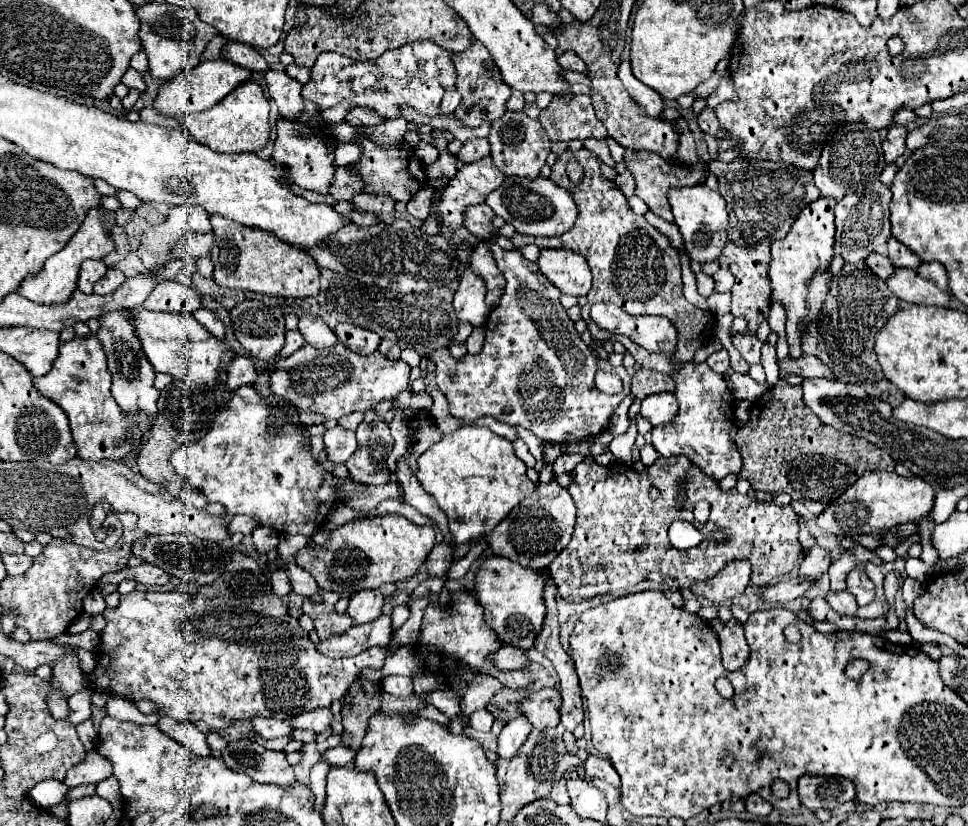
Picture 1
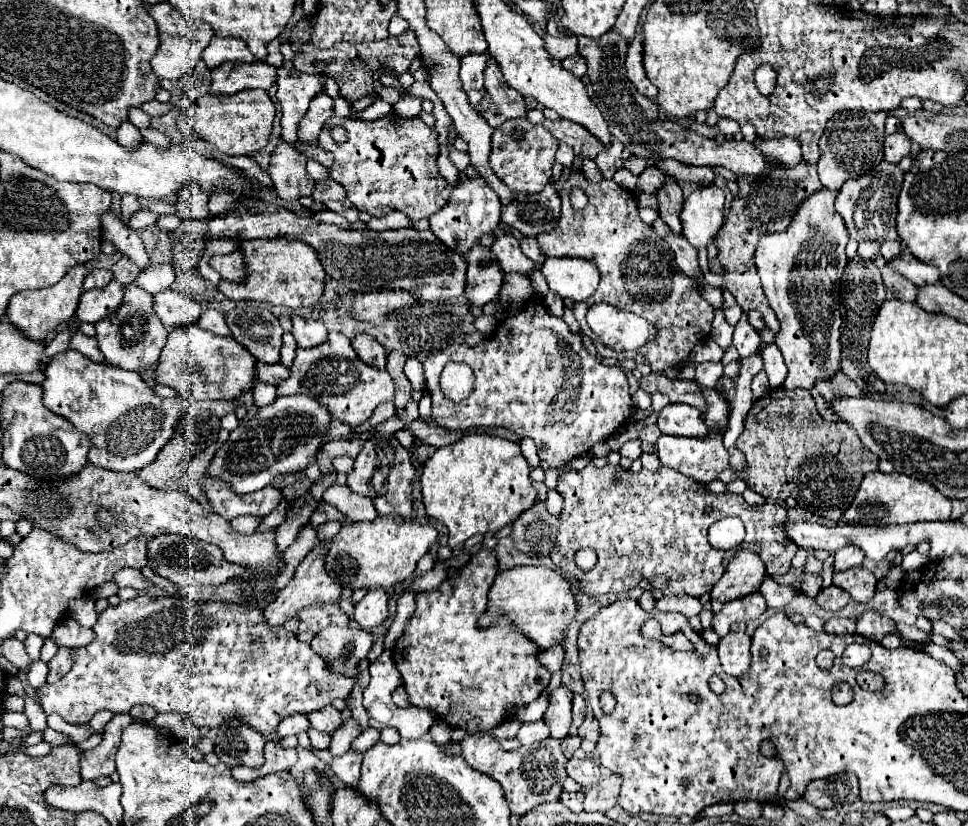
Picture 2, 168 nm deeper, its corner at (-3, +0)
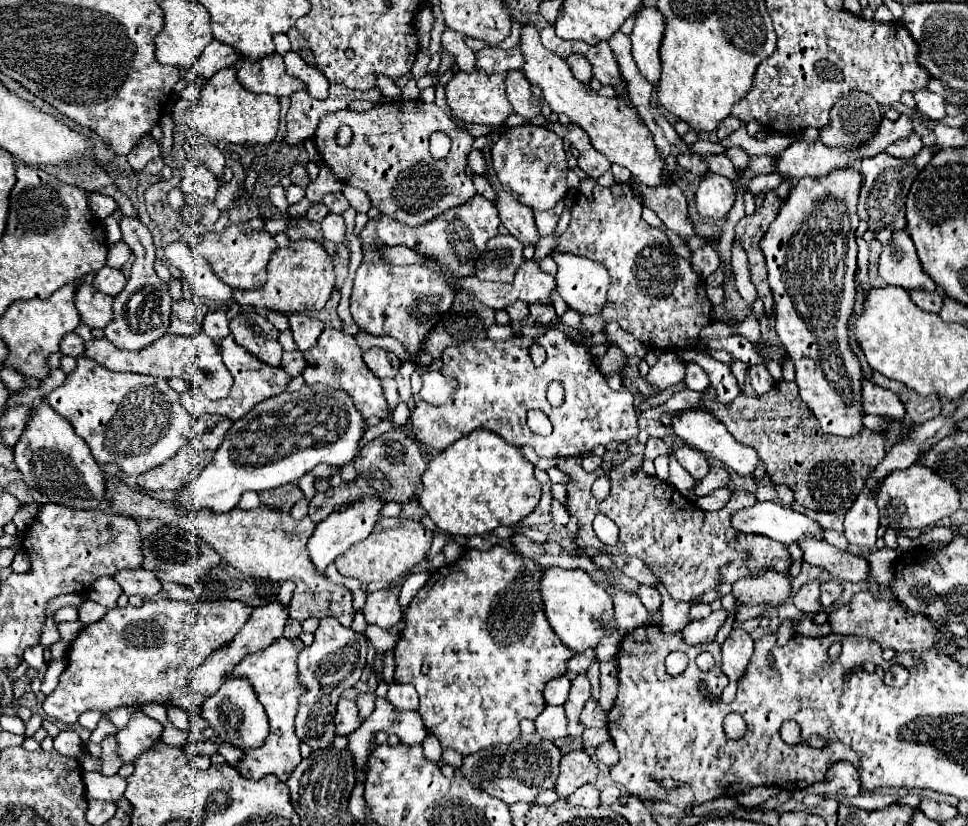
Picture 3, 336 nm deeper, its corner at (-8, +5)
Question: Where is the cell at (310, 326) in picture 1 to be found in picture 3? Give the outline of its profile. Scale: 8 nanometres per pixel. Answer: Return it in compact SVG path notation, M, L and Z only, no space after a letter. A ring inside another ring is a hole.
M292 313L292 317L288 317L288 321L290 321L292 335L294 335L294 343L300 351L308 351L316 343L316 339L320 337L320 333L324 329L322 321L312 319L308 315Z

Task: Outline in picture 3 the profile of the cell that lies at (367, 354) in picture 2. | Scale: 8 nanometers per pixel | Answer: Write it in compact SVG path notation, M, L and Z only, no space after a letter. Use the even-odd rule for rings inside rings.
M372 347L368 351L364 351L364 363L368 365L368 369L378 377L378 379L386 379L386 377L394 377L402 365L402 361L390 353L390 351L384 351L384 349L378 349L378 347Z

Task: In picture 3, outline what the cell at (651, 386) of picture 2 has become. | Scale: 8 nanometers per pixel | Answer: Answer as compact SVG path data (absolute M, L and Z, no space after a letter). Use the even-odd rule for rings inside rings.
M790 381L774 383L768 393L756 399L738 395L728 407L716 401L716 391L710 387L702 403L712 409L716 419L720 419L736 439L760 453L774 485L788 485L794 491L794 501L812 511L844 515L856 499L860 485L864 485L864 477L872 473L876 461L886 453L884 439L866 427L850 439L822 433L808 405L800 401L798 387Z

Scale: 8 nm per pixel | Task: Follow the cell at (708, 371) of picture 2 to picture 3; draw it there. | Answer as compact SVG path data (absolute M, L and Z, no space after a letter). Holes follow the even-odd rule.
M694 363L686 365L686 375L684 375L684 383L688 389L694 389L694 391L704 391L708 385L710 385L710 379L708 375Z

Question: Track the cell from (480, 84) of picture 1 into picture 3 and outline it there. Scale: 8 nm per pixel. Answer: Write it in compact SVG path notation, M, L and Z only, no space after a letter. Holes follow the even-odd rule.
M510 71L506 75L506 93L514 111L520 113L524 119L530 121L542 113L542 103L538 103L538 99L532 95L530 83L524 73Z

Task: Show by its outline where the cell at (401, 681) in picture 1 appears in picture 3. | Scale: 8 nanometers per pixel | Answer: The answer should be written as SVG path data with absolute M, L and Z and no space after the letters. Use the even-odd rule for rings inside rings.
M392 683L388 689L386 699L392 703L396 713L404 713L404 711L416 711L418 709L418 693L412 685L398 685Z

